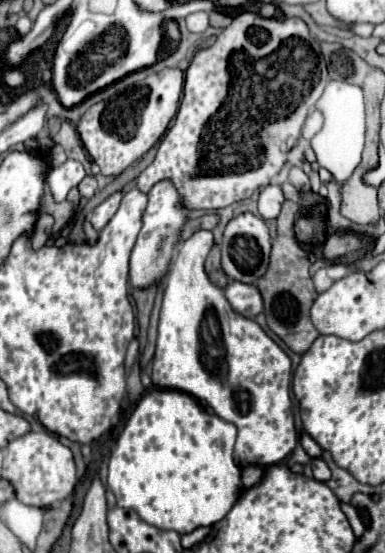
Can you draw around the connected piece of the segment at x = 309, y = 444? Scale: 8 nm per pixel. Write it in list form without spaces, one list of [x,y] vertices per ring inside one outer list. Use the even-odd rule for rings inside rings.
[[[305,430],[301,432],[301,446],[305,448],[305,452],[309,456],[321,456],[321,446],[313,438],[309,438],[309,434],[305,434]]]

